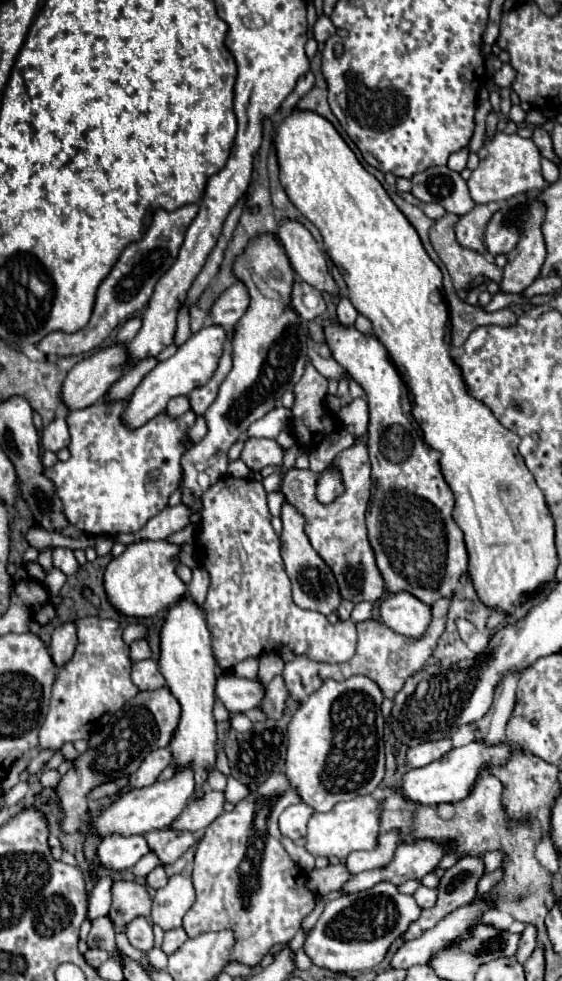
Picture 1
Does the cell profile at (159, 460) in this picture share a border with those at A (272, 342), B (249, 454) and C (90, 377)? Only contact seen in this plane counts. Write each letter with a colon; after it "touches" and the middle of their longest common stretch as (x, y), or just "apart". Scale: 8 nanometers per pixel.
A: touches (179, 463)
B: apart
C: touches (83, 408)

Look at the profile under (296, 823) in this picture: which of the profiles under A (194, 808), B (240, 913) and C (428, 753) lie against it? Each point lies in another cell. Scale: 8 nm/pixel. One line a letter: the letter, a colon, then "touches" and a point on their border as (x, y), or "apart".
A: apart
B: touches (281, 813)
C: apart

